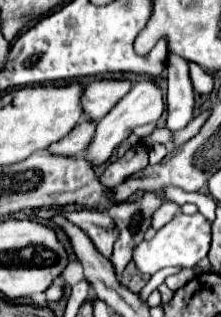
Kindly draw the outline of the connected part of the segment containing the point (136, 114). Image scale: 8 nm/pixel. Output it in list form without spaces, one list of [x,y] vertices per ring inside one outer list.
[[[142,79],[138,83],[132,85],[130,93],[126,97],[120,99],[120,103],[106,115],[98,121],[98,127],[96,127],[96,135],[88,147],[88,155],[86,159],[90,159],[94,165],[100,165],[104,163],[112,151],[124,141],[130,137],[130,133],[138,127],[138,125],[146,125],[146,123],[152,123],[152,121],[158,121],[162,117],[166,109],[166,103],[164,103],[164,95],[162,95],[162,89],[160,85],[154,81],[154,79]]]

